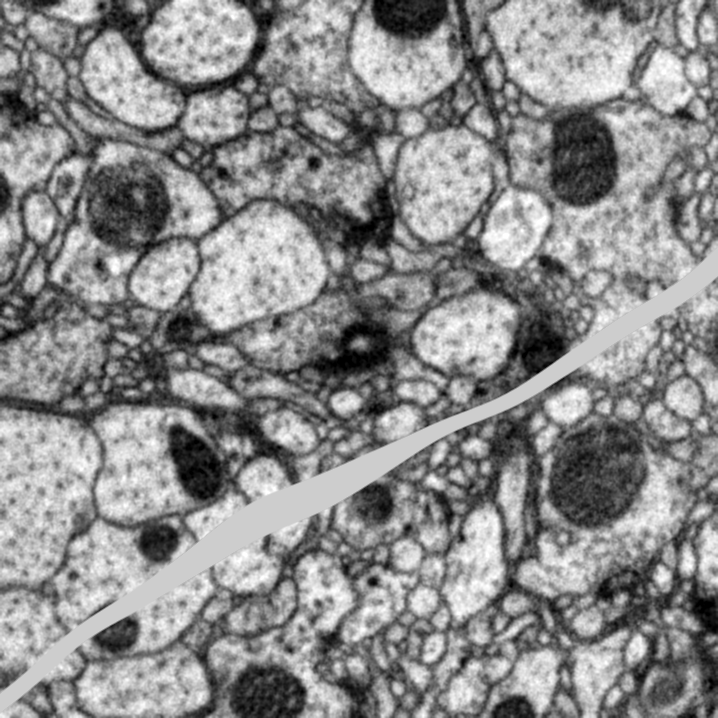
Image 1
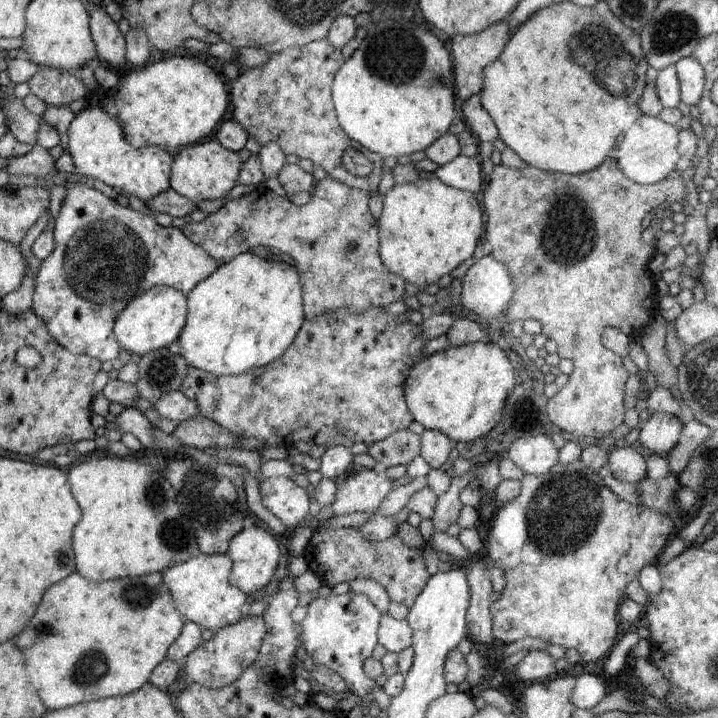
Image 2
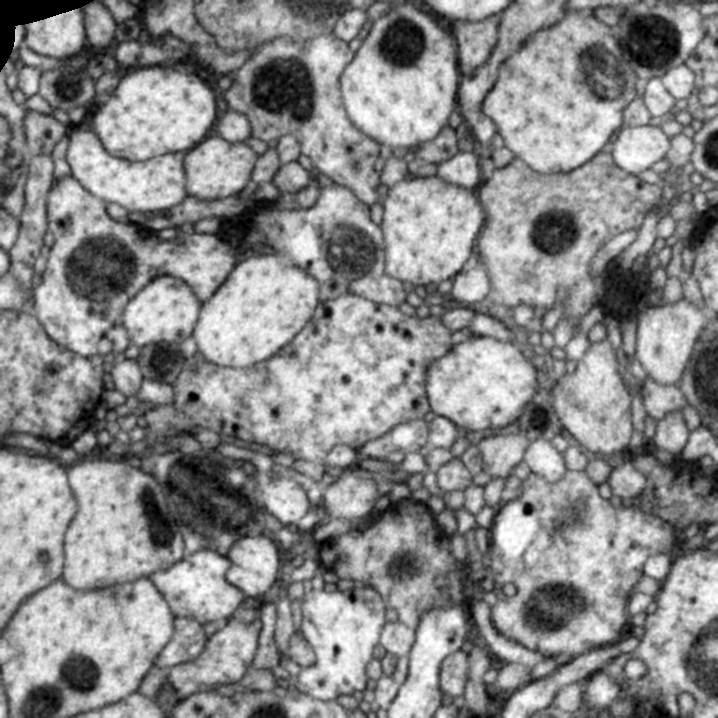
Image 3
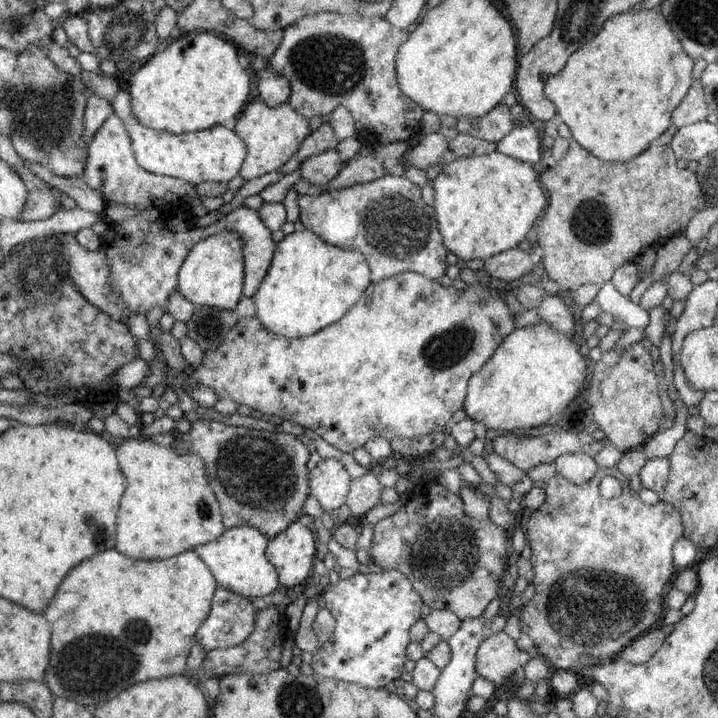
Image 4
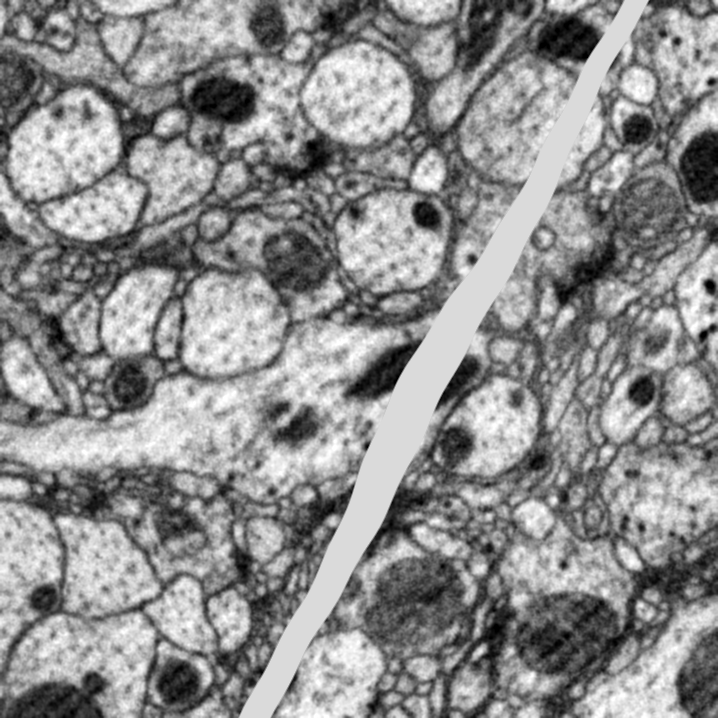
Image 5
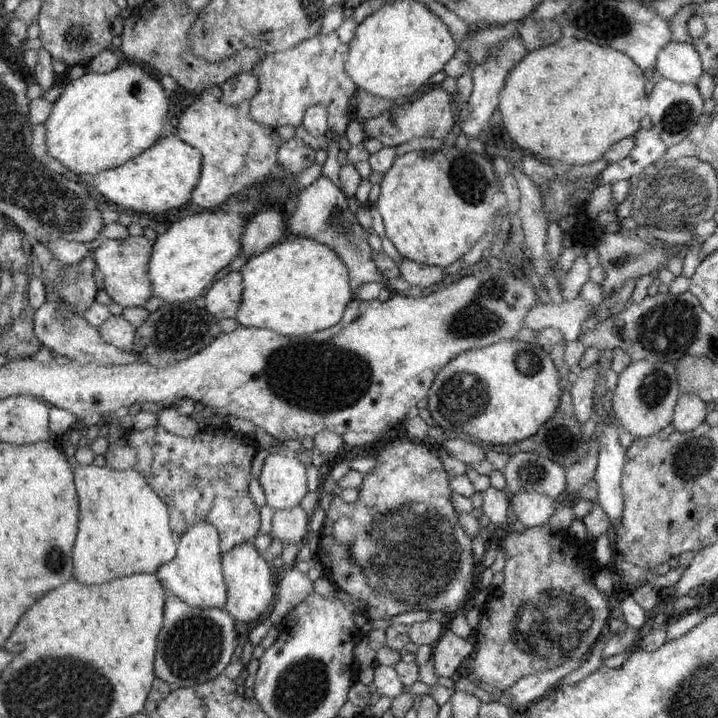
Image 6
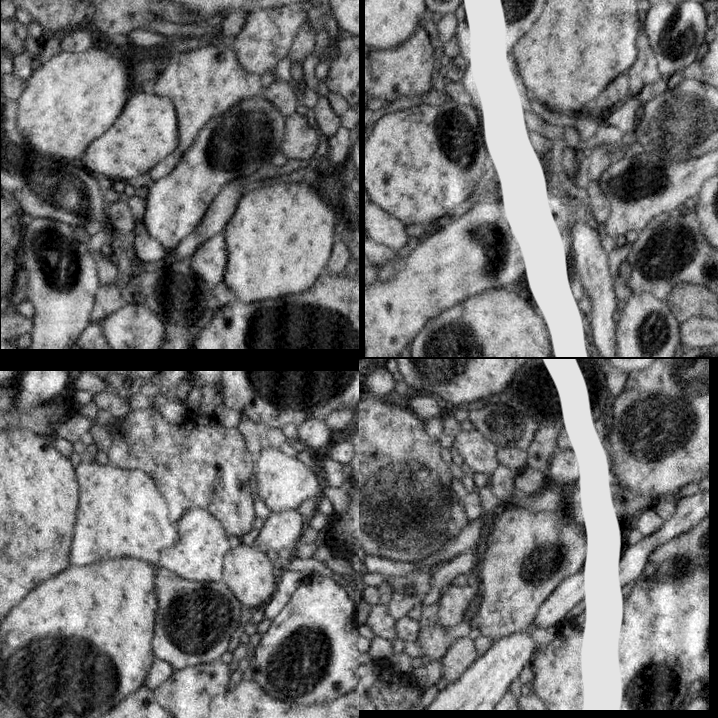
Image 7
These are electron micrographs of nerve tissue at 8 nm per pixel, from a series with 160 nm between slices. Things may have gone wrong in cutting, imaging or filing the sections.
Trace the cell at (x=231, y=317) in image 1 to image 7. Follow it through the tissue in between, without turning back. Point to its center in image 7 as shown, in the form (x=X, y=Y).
(x=280, y=240)

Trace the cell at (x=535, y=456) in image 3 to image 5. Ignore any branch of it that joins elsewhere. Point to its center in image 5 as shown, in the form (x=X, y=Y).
(x=534, y=518)

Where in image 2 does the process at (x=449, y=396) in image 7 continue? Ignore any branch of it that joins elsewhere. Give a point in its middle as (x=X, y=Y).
(x=462, y=391)

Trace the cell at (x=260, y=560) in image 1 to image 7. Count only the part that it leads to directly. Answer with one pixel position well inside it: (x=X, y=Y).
(x=203, y=545)

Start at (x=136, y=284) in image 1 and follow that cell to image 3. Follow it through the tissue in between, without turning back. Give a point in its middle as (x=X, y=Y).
(x=167, y=311)

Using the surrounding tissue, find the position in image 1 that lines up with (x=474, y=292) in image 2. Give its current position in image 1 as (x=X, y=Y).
(x=491, y=236)

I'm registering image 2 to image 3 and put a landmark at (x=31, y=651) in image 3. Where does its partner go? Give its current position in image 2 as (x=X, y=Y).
(x=50, y=640)

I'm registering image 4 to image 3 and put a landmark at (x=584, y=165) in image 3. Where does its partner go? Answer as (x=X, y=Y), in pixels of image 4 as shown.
(x=642, y=159)

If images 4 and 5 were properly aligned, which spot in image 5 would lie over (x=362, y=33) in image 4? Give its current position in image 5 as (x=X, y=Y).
(x=260, y=75)

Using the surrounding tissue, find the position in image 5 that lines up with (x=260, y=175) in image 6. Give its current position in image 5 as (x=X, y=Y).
(x=205, y=195)

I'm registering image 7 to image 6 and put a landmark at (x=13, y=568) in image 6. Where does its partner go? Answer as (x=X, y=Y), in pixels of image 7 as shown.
(x=13, y=556)

